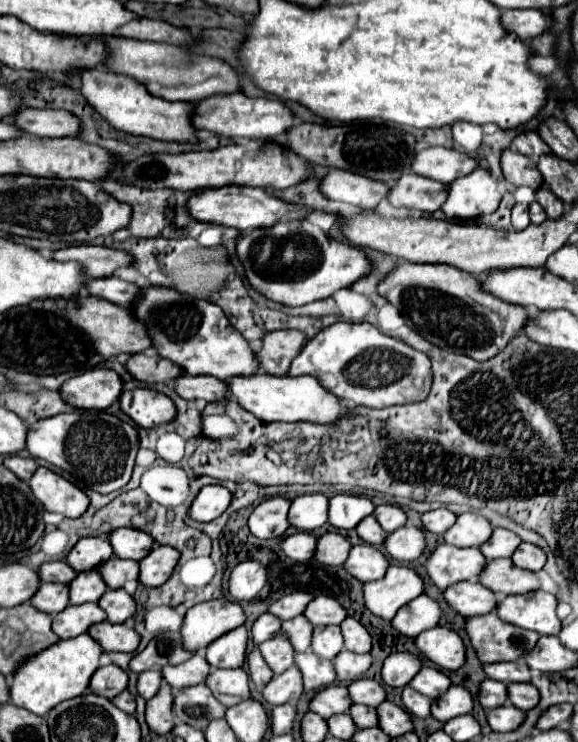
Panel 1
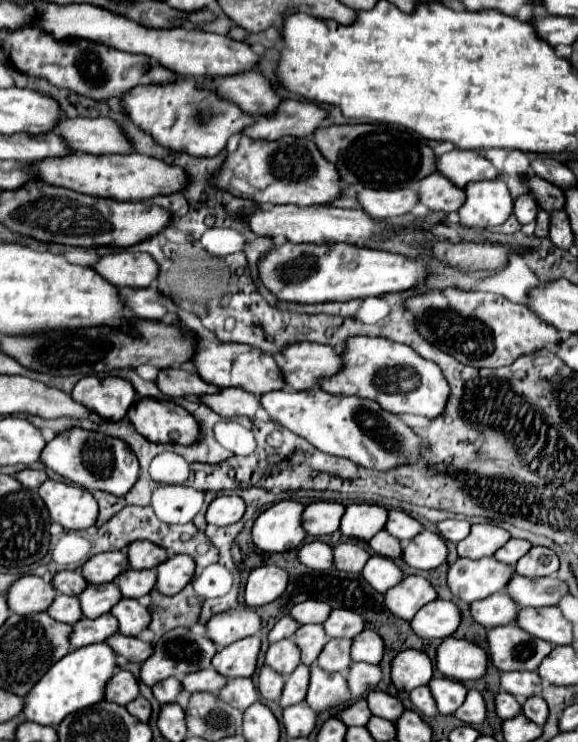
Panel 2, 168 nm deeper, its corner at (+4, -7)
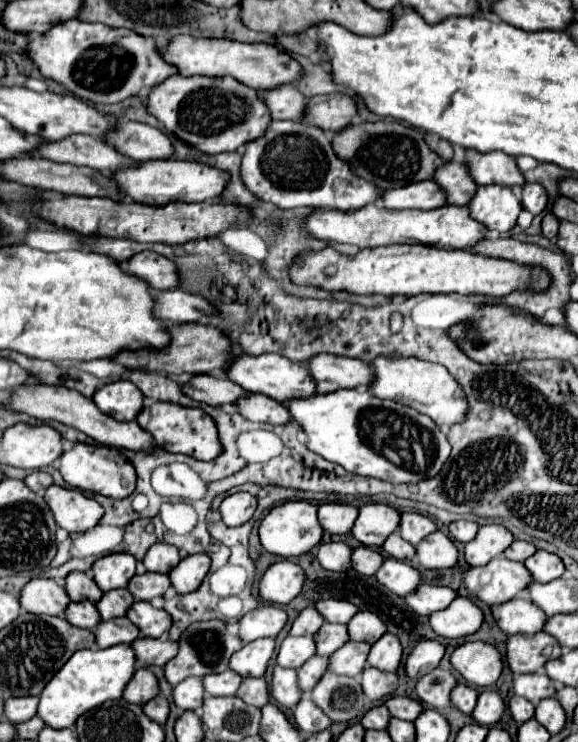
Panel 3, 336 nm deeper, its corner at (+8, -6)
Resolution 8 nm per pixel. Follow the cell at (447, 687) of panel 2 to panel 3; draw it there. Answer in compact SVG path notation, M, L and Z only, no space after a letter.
M458 684L452 692L452 704L460 708L464 714L472 714L478 700L478 692L466 684Z

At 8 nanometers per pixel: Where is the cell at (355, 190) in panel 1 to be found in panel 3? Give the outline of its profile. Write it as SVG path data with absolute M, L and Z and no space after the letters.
M422 180L418 184L410 184L404 188L388 190L382 196L382 206L386 208L418 208L418 210L434 210L442 208L446 202L446 192L434 180Z

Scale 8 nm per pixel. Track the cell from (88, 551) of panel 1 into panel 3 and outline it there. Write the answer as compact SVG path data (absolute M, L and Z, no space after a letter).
M126 552L108 554L94 562L92 574L94 582L104 592L110 592L114 588L126 588L130 578L136 574L136 558Z

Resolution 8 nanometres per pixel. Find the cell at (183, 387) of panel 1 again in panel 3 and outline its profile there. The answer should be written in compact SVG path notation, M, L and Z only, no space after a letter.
M252 394L250 398L240 398L238 402L240 414L252 422L268 422L268 424L290 424L290 412L286 404L280 404L268 396Z

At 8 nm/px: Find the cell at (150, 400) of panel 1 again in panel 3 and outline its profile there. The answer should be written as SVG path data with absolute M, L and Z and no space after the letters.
M152 402L138 414L136 420L144 430L148 430L154 436L156 446L168 452L188 454L192 458L206 460L206 462L222 454L222 444L218 442L218 428L202 408L184 408L172 402Z

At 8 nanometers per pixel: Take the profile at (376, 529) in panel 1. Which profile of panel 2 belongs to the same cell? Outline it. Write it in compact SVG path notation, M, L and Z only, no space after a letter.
M378 531L378 535L374 535L370 541L368 541L370 549L376 553L376 555L382 555L382 557L388 557L388 559L394 559L402 553L402 547L400 547L400 541L394 539L392 535L388 535L386 531Z

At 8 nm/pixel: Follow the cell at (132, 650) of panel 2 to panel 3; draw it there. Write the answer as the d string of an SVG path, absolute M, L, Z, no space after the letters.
M138 638L132 648L140 662L148 662L152 666L164 666L164 662L170 662L170 658L178 654L178 642L168 638Z

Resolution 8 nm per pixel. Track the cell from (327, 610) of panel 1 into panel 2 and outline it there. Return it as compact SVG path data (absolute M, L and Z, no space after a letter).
M334 609L334 611L330 611L326 623L322 623L322 625L324 625L324 631L328 637L352 639L354 635L358 635L364 629L364 619L352 611Z

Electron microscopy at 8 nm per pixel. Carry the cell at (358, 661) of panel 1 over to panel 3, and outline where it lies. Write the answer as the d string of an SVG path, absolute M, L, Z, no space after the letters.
M368 666L362 672L362 688L364 688L366 698L378 704L378 702L386 700L390 694L396 692L396 688L398 688L398 676Z

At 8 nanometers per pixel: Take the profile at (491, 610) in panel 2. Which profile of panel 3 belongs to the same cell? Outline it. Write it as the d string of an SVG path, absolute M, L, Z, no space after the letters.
M523 590L514 597L514 600L492 606L492 614L506 634L538 634L546 624L546 614L538 606L530 602L527 590Z

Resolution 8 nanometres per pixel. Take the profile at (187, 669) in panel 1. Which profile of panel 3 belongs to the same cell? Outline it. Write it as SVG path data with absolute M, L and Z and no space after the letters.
M232 670L222 674L210 674L204 678L204 688L210 696L236 696L238 686L242 684L242 676Z

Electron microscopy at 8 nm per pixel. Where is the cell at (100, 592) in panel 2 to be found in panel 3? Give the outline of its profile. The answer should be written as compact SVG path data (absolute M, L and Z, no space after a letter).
M118 588L118 590L110 590L102 596L100 602L96 602L100 614L102 614L102 620L110 620L110 618L120 618L120 616L126 616L128 608L132 606L134 602L134 596L124 590L124 588Z

